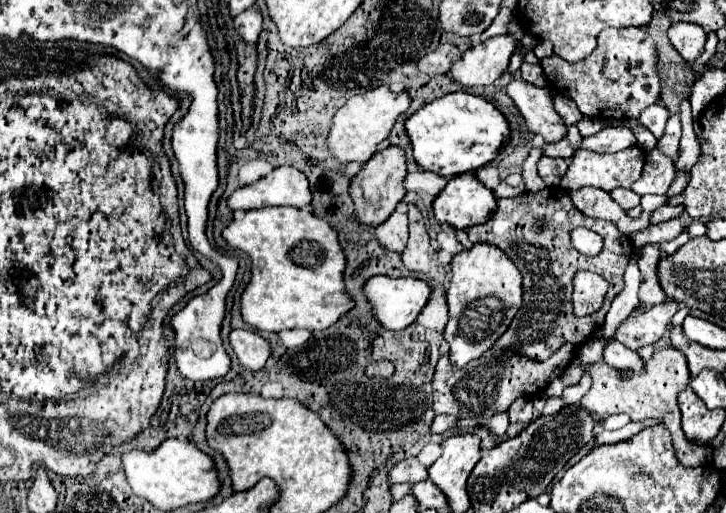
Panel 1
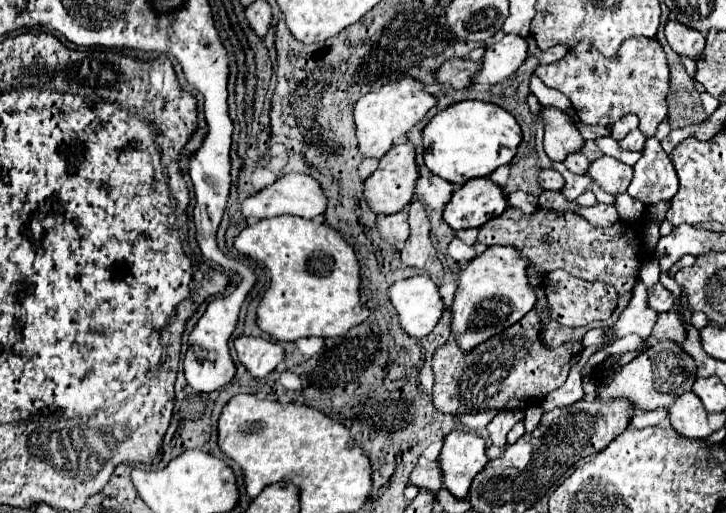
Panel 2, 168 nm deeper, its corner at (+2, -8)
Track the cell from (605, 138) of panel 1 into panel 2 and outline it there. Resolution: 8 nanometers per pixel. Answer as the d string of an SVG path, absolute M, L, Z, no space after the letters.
M631 130L619 144L623 150L643 150L647 136L643 136L643 132L639 130Z

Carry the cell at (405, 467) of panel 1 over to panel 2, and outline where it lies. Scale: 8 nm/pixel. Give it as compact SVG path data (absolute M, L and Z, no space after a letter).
M419 458L409 482L423 488L423 490L429 490L429 492L437 492L441 488L441 476L443 472L439 472L439 462L433 460L429 462L427 458Z

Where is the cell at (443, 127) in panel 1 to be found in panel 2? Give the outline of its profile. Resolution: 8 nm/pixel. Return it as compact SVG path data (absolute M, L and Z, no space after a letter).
M463 100L439 112L423 130L427 168L455 186L463 186L471 178L489 176L517 154L523 132L517 120L497 104L481 100Z

